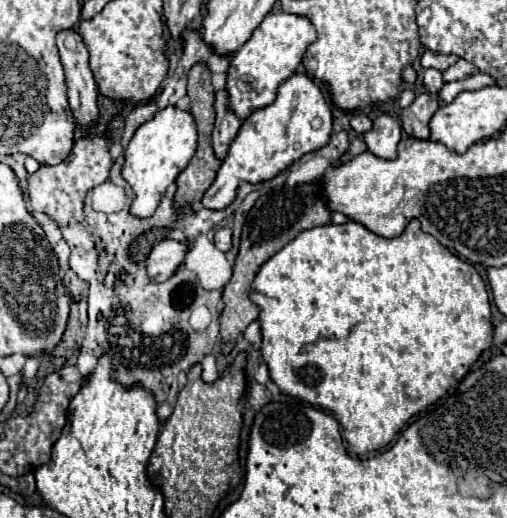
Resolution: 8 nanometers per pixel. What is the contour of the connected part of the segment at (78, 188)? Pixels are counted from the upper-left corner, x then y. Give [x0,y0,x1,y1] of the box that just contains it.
[29,136,113,226]

